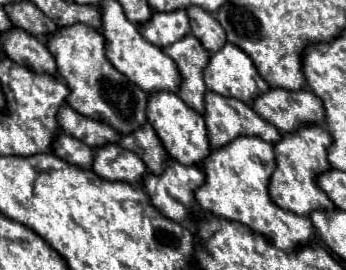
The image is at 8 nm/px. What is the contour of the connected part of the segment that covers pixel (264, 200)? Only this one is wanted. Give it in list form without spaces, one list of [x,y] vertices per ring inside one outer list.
[[[240,135],[228,145],[212,149],[210,155],[198,163],[198,167],[204,171],[206,181],[194,191],[194,197],[204,211],[212,211],[222,219],[238,221],[250,227],[254,233],[270,239],[282,251],[292,251],[294,247],[306,243],[314,233],[308,217],[280,209],[270,201],[268,179],[274,171],[274,151],[264,139]]]

